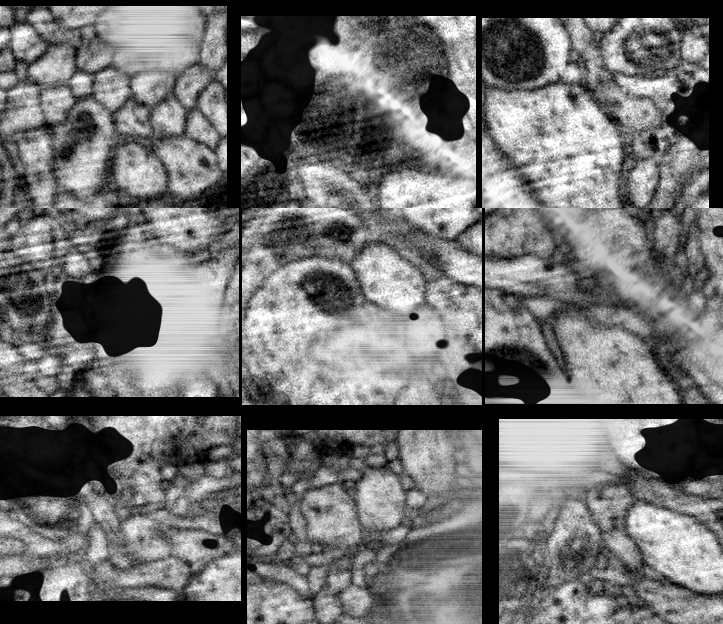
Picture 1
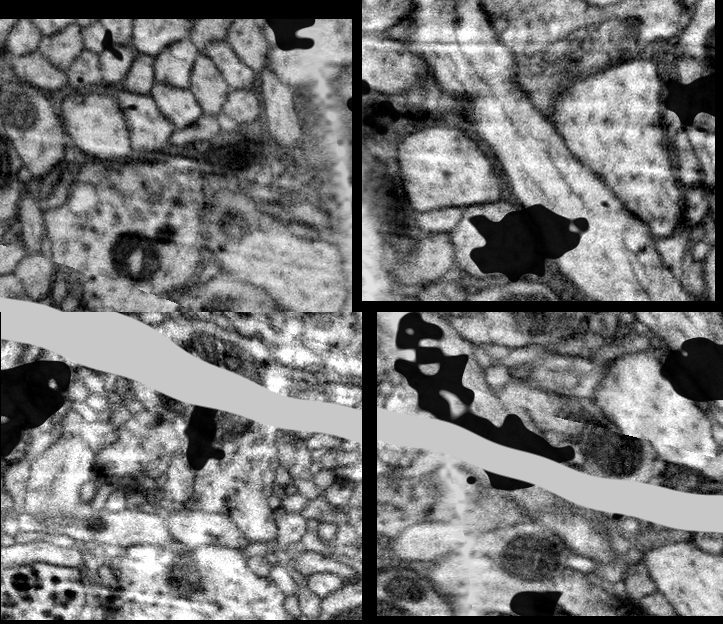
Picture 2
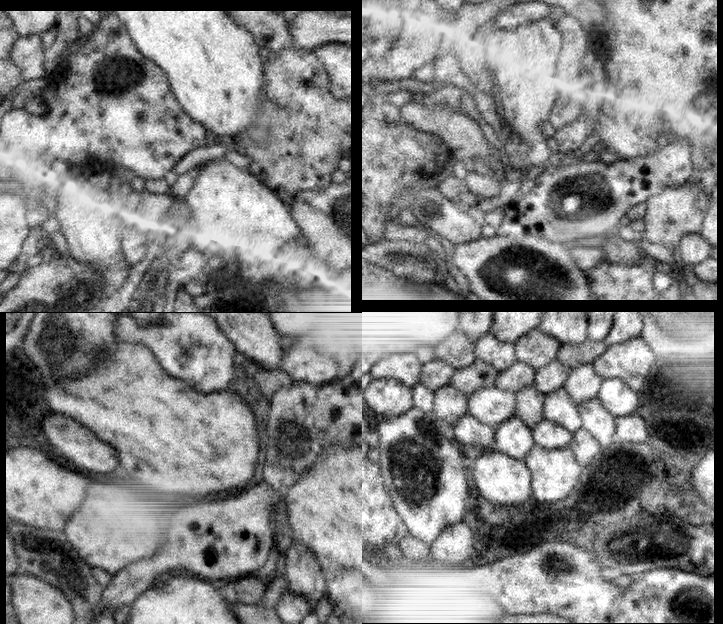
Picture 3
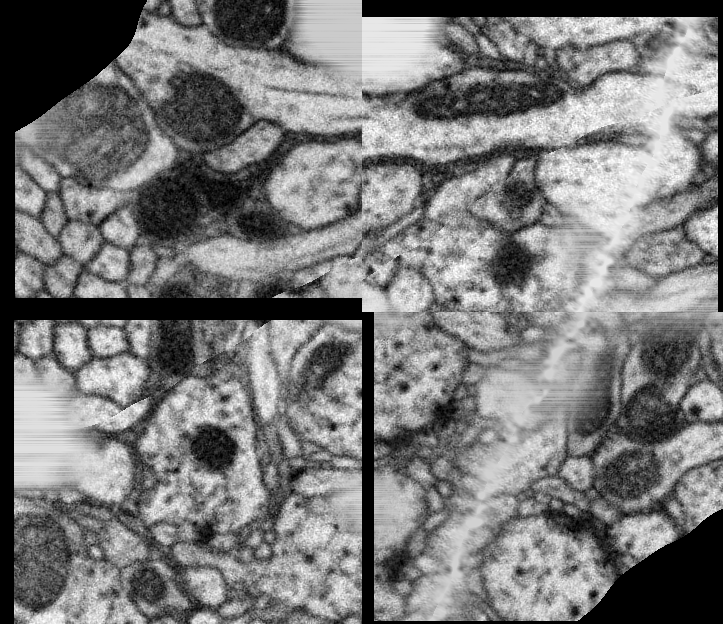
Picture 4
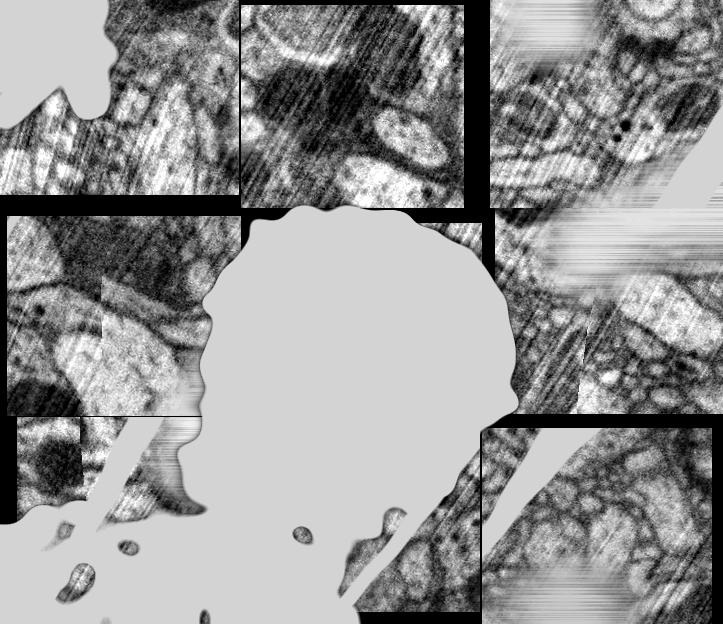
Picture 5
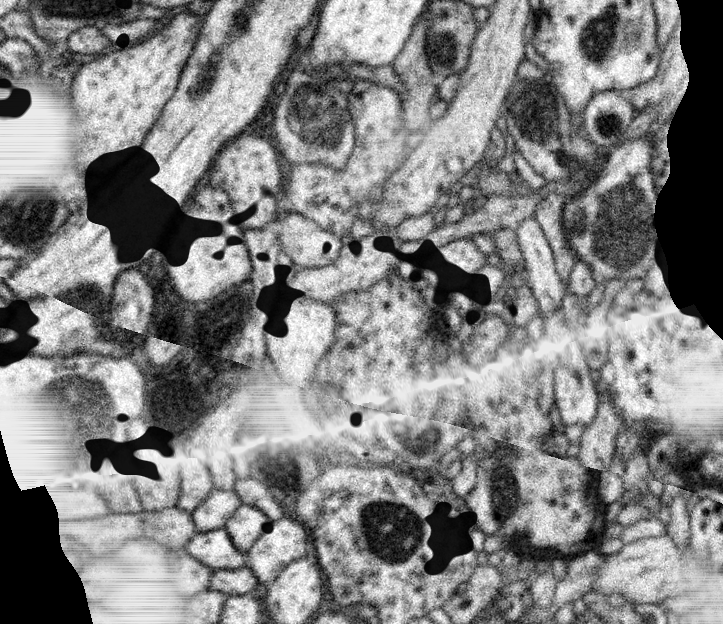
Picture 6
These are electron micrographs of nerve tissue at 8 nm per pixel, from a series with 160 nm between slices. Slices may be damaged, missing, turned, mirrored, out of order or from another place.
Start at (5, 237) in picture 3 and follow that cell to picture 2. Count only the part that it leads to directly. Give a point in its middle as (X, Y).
(410, 404)

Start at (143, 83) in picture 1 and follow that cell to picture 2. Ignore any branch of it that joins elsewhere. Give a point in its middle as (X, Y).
(156, 29)

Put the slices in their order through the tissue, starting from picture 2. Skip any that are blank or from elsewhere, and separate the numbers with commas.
2, 6, 4, 1, 5, 3

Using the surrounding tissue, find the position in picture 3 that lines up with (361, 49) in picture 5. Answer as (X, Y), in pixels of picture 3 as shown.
(31, 350)

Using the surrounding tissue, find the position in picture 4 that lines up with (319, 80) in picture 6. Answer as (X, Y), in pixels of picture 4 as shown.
(541, 184)

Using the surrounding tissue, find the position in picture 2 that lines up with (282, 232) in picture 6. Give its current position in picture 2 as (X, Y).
(427, 247)

